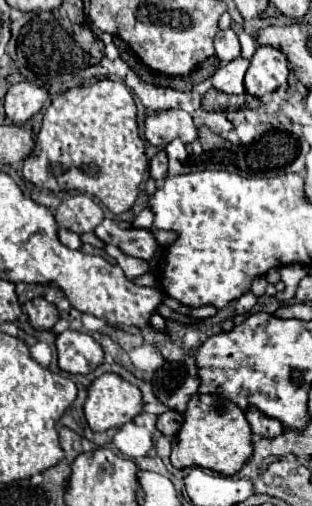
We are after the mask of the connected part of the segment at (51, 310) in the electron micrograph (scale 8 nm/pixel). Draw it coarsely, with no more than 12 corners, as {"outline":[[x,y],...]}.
{"outline":[[44,296],[28,300],[24,310],[38,330],[52,330],[60,314]]}

